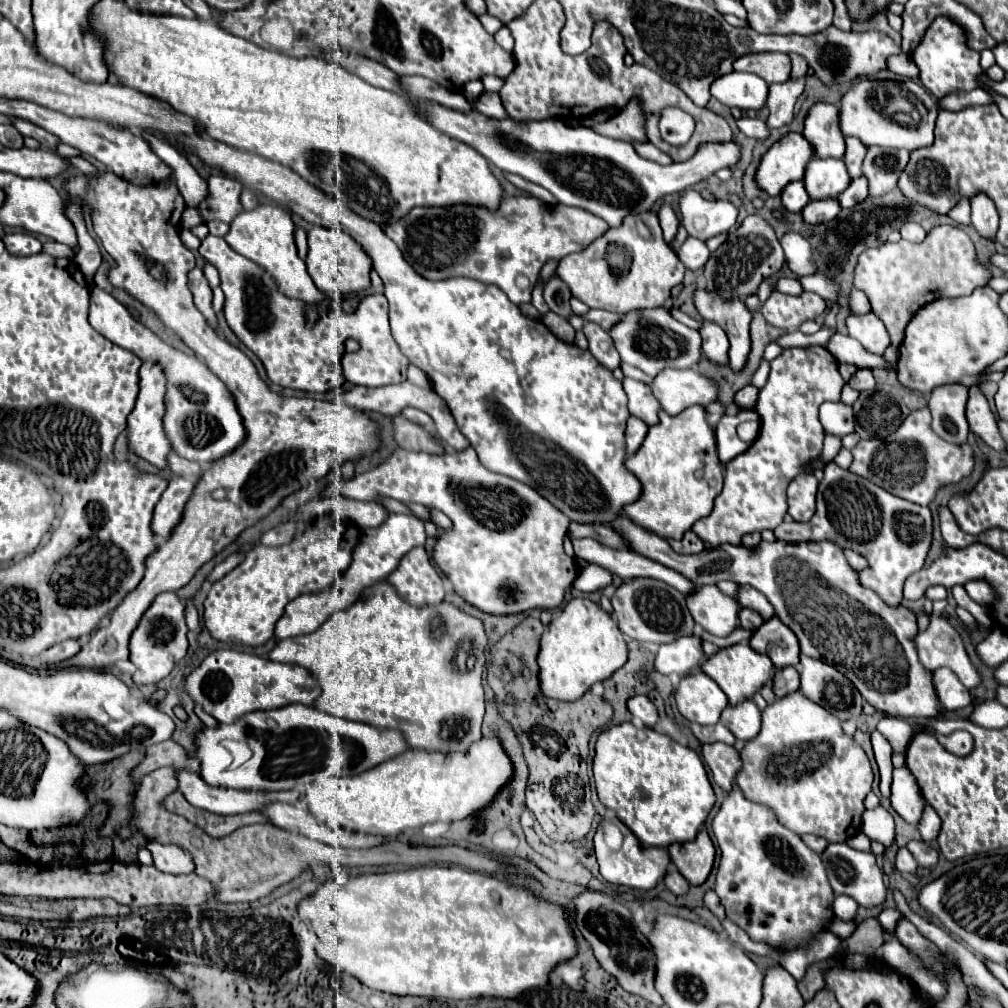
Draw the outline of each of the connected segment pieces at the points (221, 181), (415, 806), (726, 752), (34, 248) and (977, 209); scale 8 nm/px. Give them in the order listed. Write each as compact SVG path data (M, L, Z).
M212 175L208 179L208 189L210 189L210 197L198 207L204 217L204 223L212 219L232 223L232 219L242 211L240 205L242 185L228 175Z
M482 737L462 753L442 753L442 751L422 751L422 749L408 749L394 759L364 771L354 777L330 777L318 779L304 787L304 801L302 807L308 809L316 819L332 825L342 825L352 831L372 833L372 835L396 835L406 829L420 829L428 823L436 821L458 821L482 811L496 799L500 787L506 787L512 781L514 765L504 751L498 737Z
M712 743L712 745L702 747L702 759L710 767L714 781L724 791L730 791L736 775L742 769L740 753L734 747L726 745L726 743Z
M24 233L6 235L4 237L4 247L12 255L34 255L34 253L42 251L42 243L36 237L24 235Z
M976 195L972 199L972 225L980 237L996 241L998 231L998 211L986 195Z

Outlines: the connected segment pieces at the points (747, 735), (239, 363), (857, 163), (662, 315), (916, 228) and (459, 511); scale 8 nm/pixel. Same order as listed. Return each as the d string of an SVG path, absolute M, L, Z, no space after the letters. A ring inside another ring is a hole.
M744 701L736 707L726 707L720 719L736 739L740 741L750 741L760 733L760 709L756 707L754 701Z
M98 171L94 177L72 175L62 187L66 191L66 203L88 203L92 209L90 217L94 233L100 237L104 249L116 259L116 267L108 273L110 283L128 291L152 309L168 329L204 359L208 369L218 375L236 397L248 429L248 439L242 447L224 459L218 459L202 473L202 479L188 501L182 523L172 531L168 543L160 545L156 553L148 557L144 579L110 615L110 623L96 631L80 653L62 663L62 667L102 669L130 657L128 639L132 629L136 629L136 623L140 623L140 615L152 605L152 599L160 593L184 587L204 563L234 543L244 529L272 513L284 497L324 479L334 467L330 457L332 451L340 451L342 459L364 457L380 451L382 443L380 425L364 411L356 411L336 401L284 397L274 393L260 379L252 359L208 327L206 319L196 311L188 289L188 271L196 265L196 257L178 237L180 215L186 209L186 203L172 179L136 187L110 171Z
M846 137L846 155L844 155L844 163L854 177L860 177L862 175L862 161L864 161L864 155L866 155L868 147L864 143L860 143L860 139L856 137Z
M666 307L658 309L640 309L630 311L622 317L622 321L610 331L614 345L622 357L622 363L630 363L644 373L656 377L662 369L690 369L696 367L702 359L702 337L696 329L690 329L678 323Z
M912 221L904 223L904 227L900 229L900 233L902 233L902 239L912 241L912 243L922 243L924 237L926 237L926 231L918 223L912 223Z
M472 447L464 451L452 451L446 455L412 453L398 449L382 465L356 475L352 481L344 485L332 483L321 493L321 496L331 497L334 493L360 501L374 501L374 503L378 503L378 499L384 497L404 499L404 503L420 503L448 515L452 527L437 540L434 559L452 581L454 591L462 595L468 603L478 607L480 611L494 615L508 615L508 613L520 613L538 607L554 609L562 603L566 587L570 587L576 579L576 563L562 549L562 541L568 533L570 519L562 511L552 507L552 503L548 503L542 495L536 495L532 487L482 467Z

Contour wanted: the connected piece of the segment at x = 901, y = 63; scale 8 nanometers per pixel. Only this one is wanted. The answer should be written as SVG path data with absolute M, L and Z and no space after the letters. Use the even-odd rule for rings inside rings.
M894 55L888 59L888 69L898 73L898 75L904 75L904 77L918 77L918 67L914 65L914 61L908 57L908 55Z

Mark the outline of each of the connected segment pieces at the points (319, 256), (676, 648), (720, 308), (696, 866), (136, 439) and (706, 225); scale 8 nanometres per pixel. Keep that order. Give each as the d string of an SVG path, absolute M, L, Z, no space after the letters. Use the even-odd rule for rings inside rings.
M310 227L308 229L308 255L306 267L320 291L336 291L336 293L350 293L358 289L370 287L370 269L372 257L356 243L348 233L336 231L330 227Z
M680 637L674 643L660 645L656 655L656 671L662 675L684 675L698 667L704 659L700 637Z
M696 289L692 295L694 307L706 321L718 323L730 339L730 367L740 371L750 353L750 321L752 311L742 299L724 299L706 289Z
M702 829L694 841L674 843L668 847L668 851L672 863L678 867L682 877L688 879L690 885L702 885L706 881L716 857L716 849L706 829Z
M143 362L142 367L140 367L140 393L138 393L134 411L128 415L128 427L126 427L128 447L134 455L145 459L159 470L167 468L167 457L172 453L172 445L166 439L166 431L164 431L164 425L162 425L162 419L164 419L164 413L166 413L164 391L166 391L164 369L158 363Z
M696 191L684 193L684 197L680 199L680 211L682 211L682 223L688 235L700 241L706 241L710 237L716 237L732 229L738 219L736 205L722 199L706 201Z

